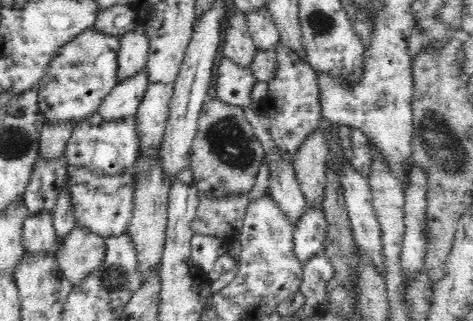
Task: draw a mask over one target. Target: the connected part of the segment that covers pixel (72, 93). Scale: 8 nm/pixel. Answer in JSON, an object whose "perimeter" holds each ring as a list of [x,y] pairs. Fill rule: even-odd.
{"perimeter":[[[94,28],[84,30],[75,40],[60,48],[45,76],[35,89],[45,123],[81,122],[98,112],[103,99],[117,86],[119,36],[109,36]]]}

